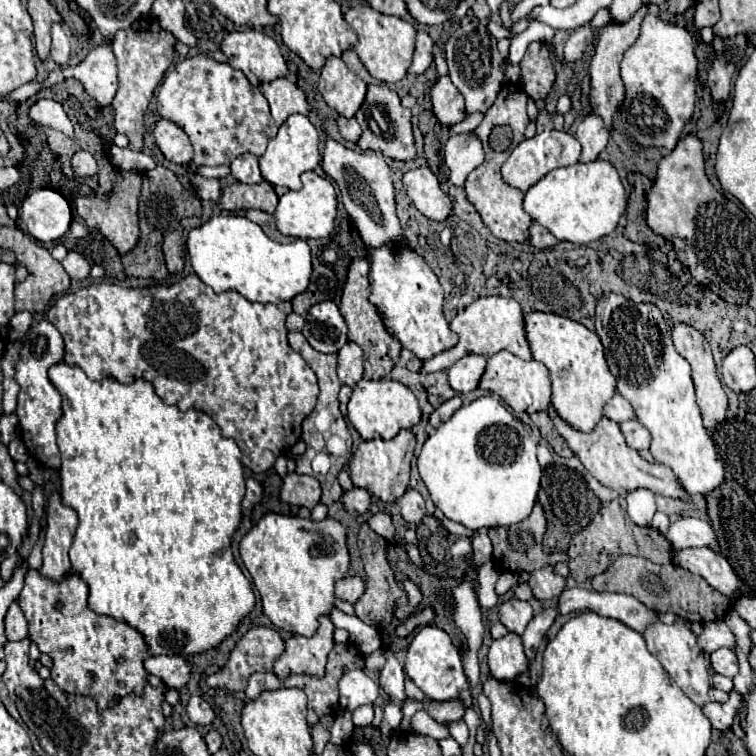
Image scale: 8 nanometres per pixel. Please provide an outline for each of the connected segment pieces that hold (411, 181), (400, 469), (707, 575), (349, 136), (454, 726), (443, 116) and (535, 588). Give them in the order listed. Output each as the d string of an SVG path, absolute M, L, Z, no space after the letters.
M414 169L404 175L404 187L416 209L434 221L446 221L454 209L454 197L440 187L436 175L428 169Z
M402 429L390 441L384 439L362 441L348 463L354 487L366 489L368 493L380 497L380 501L384 503L394 503L398 497L404 495L410 483L410 461L414 457L414 447L416 447L416 435L410 429Z
M682 549L674 555L674 561L692 573L702 575L718 593L726 597L734 597L740 589L740 579L726 561L726 557L710 551L710 549Z
M338 117L338 119L336 119L336 123L338 123L338 131L340 131L340 135L342 135L346 141L356 143L356 141L360 139L362 129L360 129L360 125L358 125L358 121L356 121L354 117L352 117L352 119Z
M456 721L456 723L450 723L448 725L448 729L450 729L450 735L462 745L462 743L466 743L468 741L468 737L470 737L470 731L468 731L468 727L466 727L466 723L464 721Z
M438 77L434 87L430 89L434 115L440 123L452 127L460 121L464 121L464 97L462 93L452 85L450 77Z
M554 565L532 571L528 583L538 601L552 601L552 599L560 597L560 593L564 591L564 585L566 585L566 581L554 571Z

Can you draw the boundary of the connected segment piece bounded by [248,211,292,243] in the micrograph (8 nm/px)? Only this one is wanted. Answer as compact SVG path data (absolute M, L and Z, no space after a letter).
M250 211L248 219L254 219L254 223L258 223L258 225L262 227L262 231L264 231L272 241L278 241L278 243L288 243L288 241L292 241L290 237L284 237L284 235L276 229L276 221L274 221L272 215L268 215L268 213L264 213L264 211L254 211L254 213Z

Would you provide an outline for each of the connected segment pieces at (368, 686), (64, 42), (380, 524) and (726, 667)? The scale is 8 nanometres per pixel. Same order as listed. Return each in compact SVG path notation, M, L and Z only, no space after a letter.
M362 669L344 673L338 683L338 691L340 707L344 711L354 711L360 705L372 705L378 699L378 685Z
M60 25L52 27L52 49L50 49L50 57L56 65L64 65L70 57L70 41L68 35L64 33L64 29Z
M384 511L374 513L374 515L368 519L368 525L370 525L372 531L376 531L376 533L378 533L380 537L384 537L386 541L392 541L392 539L394 539L396 529L394 529L394 523L392 523L392 519L390 519L388 513L384 513Z
M716 649L710 655L710 659L712 659L712 669L716 673L726 677L734 677L738 673L738 659L732 649Z

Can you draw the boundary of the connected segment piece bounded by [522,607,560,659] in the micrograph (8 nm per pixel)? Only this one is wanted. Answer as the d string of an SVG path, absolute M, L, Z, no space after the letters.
M548 607L548 609L544 609L542 613L538 613L538 615L528 623L528 627L526 627L524 635L522 635L524 651L526 651L526 657L528 657L528 659L534 657L538 645L542 643L546 631L552 627L552 623L556 621L558 615L560 615L560 613L558 613L556 607Z

